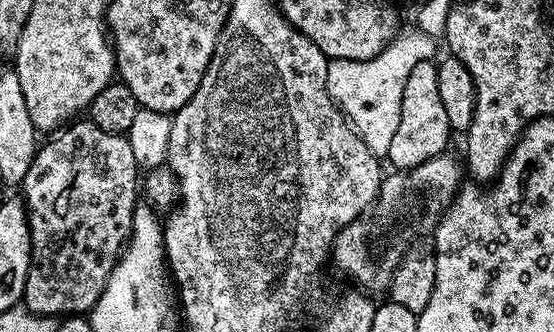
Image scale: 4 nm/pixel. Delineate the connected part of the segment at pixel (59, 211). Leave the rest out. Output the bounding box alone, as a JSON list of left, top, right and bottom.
[21,120,141,316]

